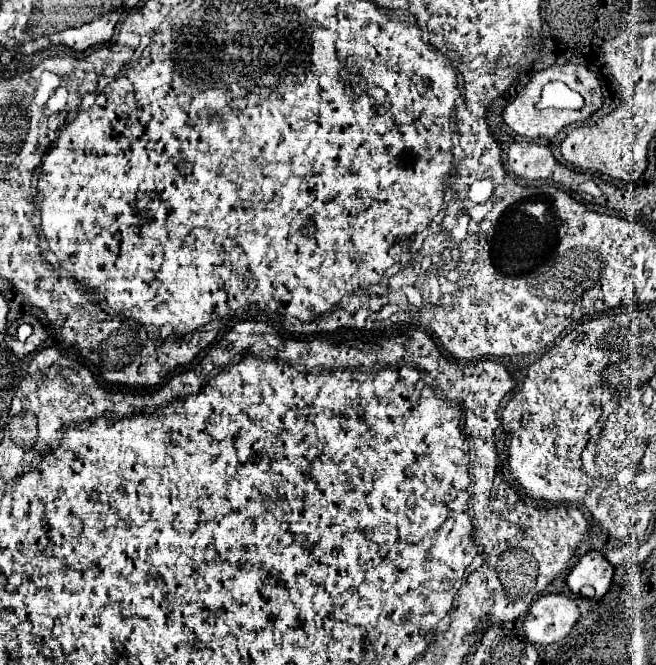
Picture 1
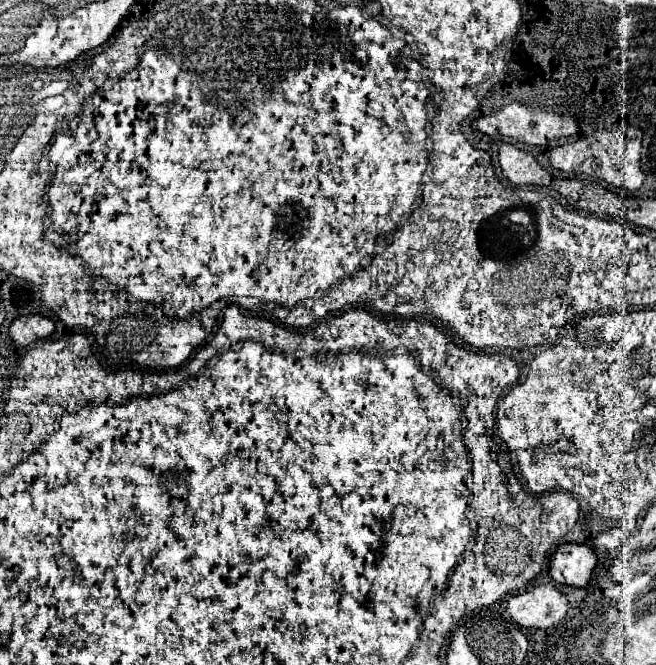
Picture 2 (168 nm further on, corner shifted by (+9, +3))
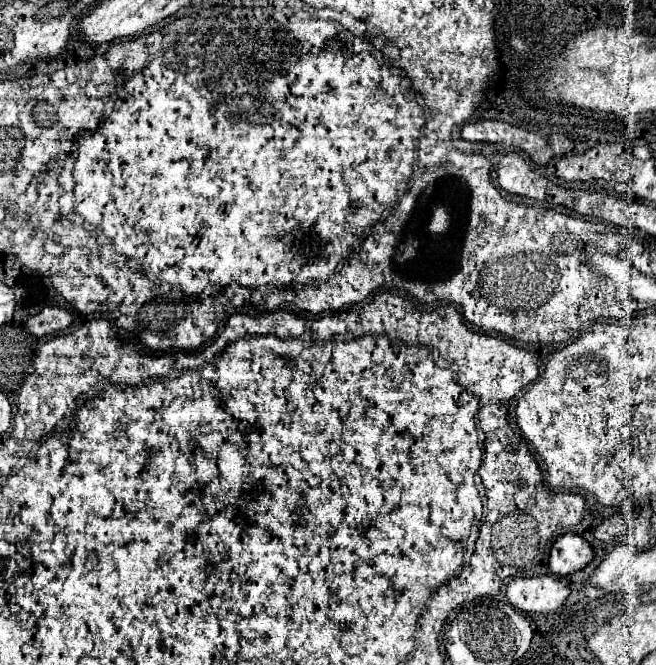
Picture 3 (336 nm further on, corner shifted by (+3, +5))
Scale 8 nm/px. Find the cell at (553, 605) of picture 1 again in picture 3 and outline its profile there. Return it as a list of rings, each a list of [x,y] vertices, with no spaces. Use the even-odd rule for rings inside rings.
[[[552,575],[516,577],[506,585],[508,601],[524,613],[550,613],[562,607],[568,587]]]

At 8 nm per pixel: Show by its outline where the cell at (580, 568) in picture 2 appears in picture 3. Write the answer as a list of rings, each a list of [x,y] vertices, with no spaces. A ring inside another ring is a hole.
[[[564,533],[560,535],[552,549],[550,549],[550,571],[556,575],[570,575],[574,571],[584,569],[594,557],[594,551],[590,547],[590,543],[576,535],[576,533]]]

